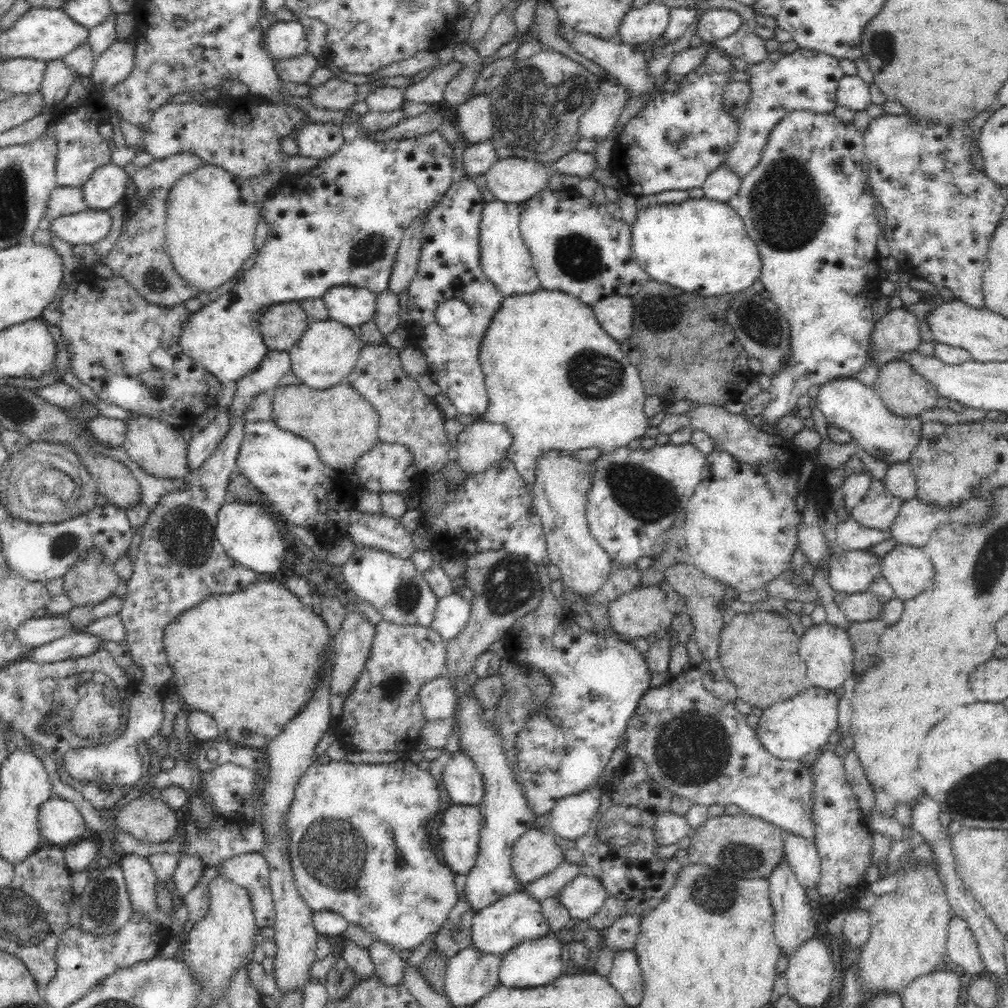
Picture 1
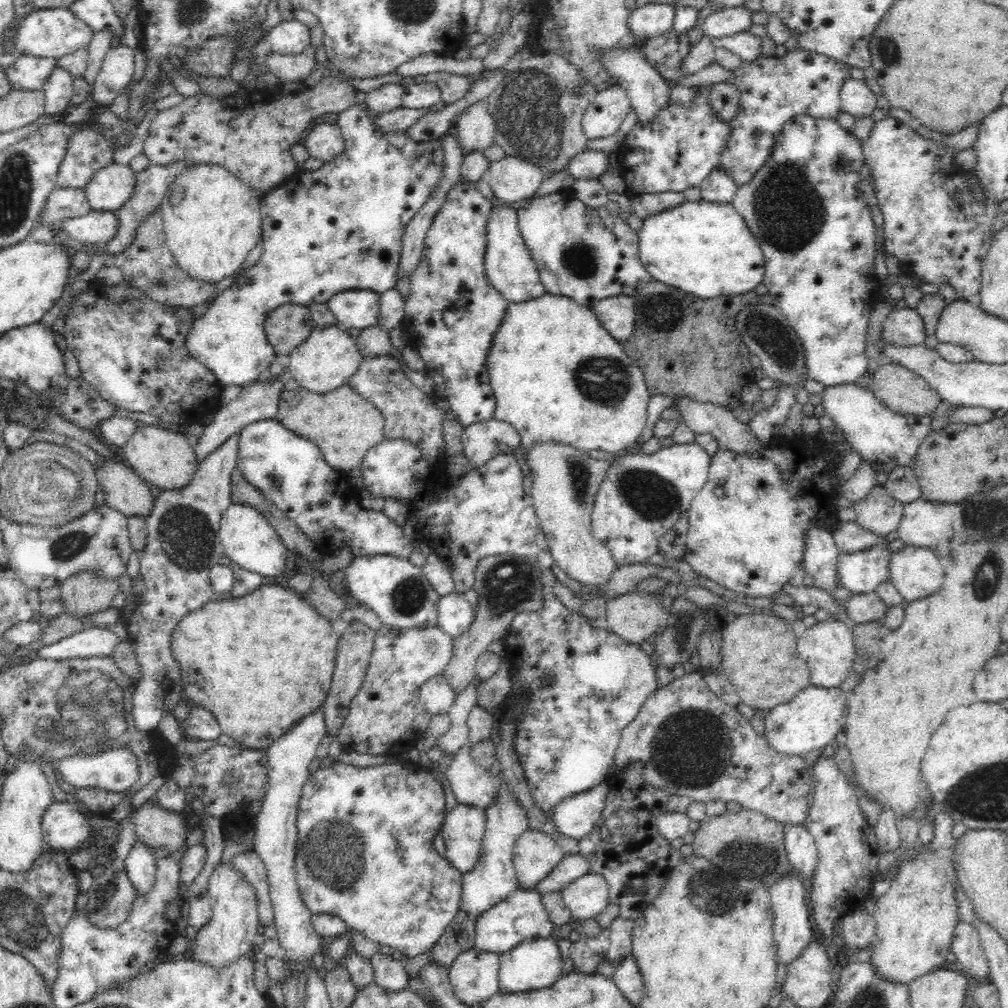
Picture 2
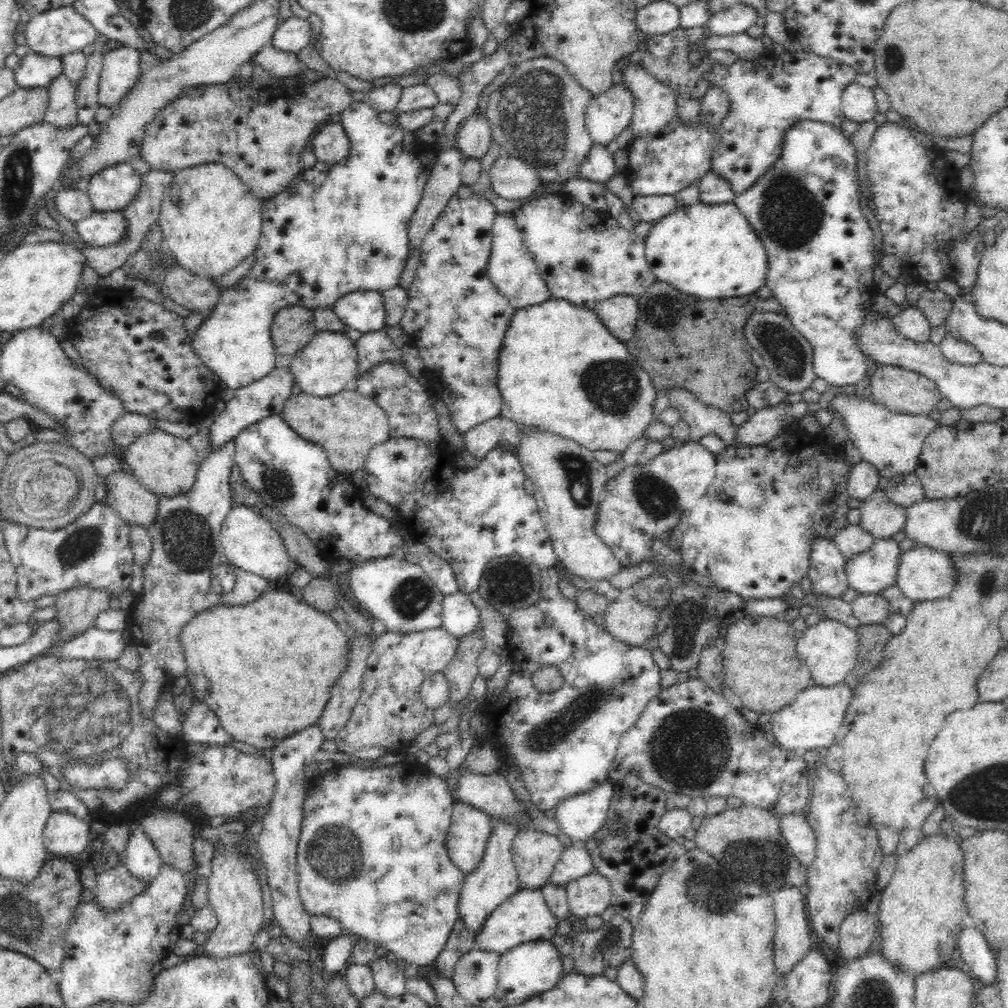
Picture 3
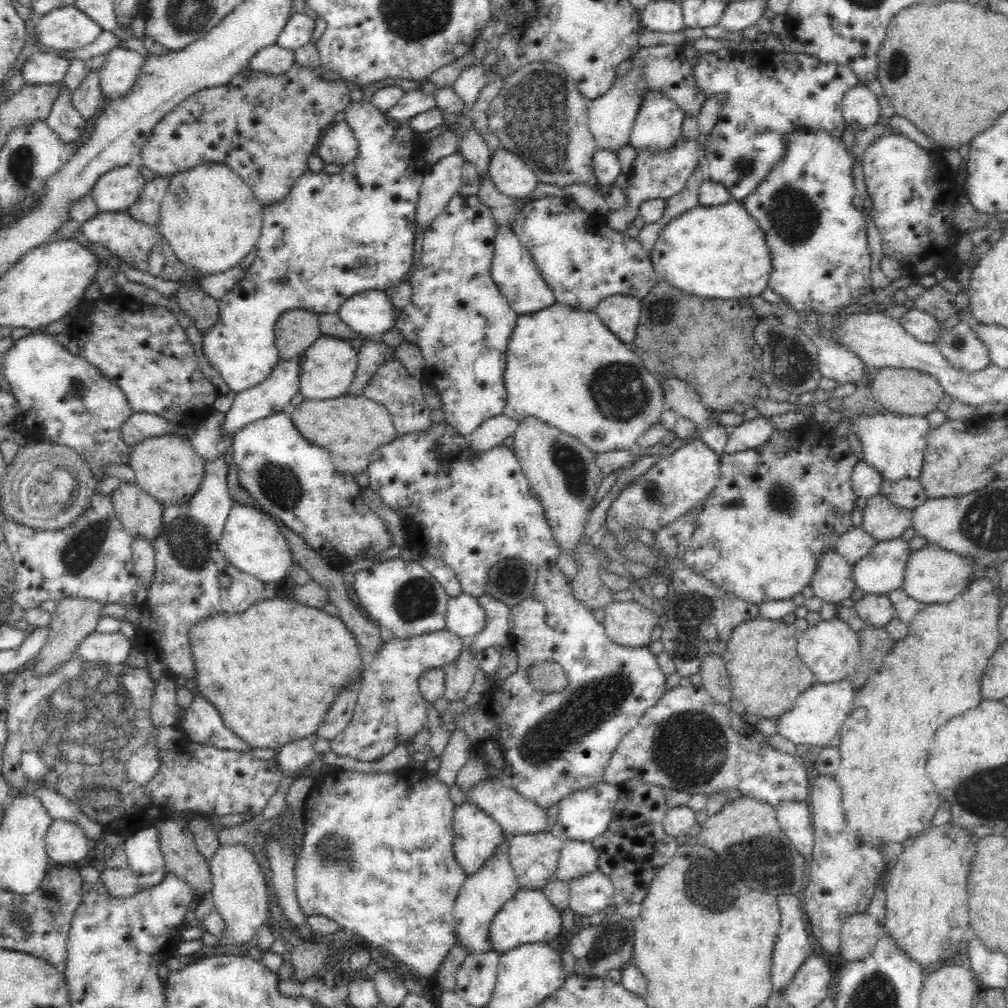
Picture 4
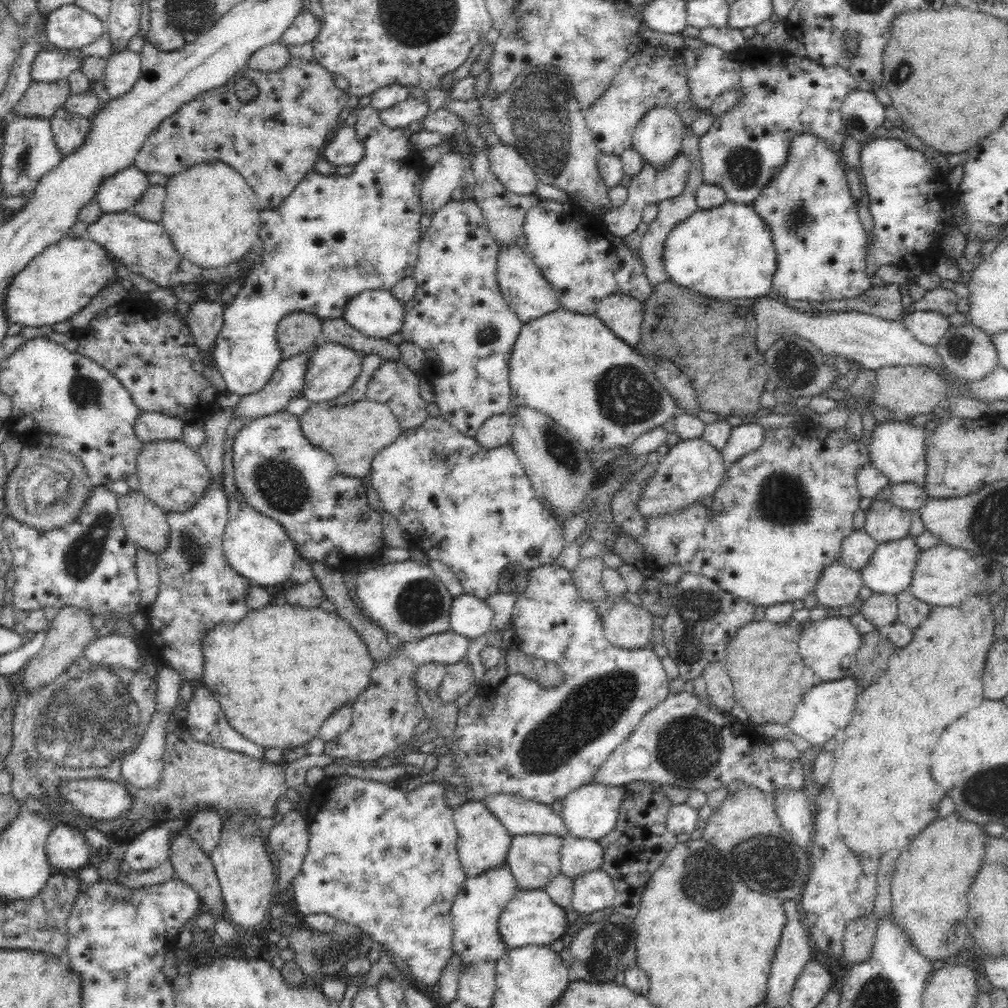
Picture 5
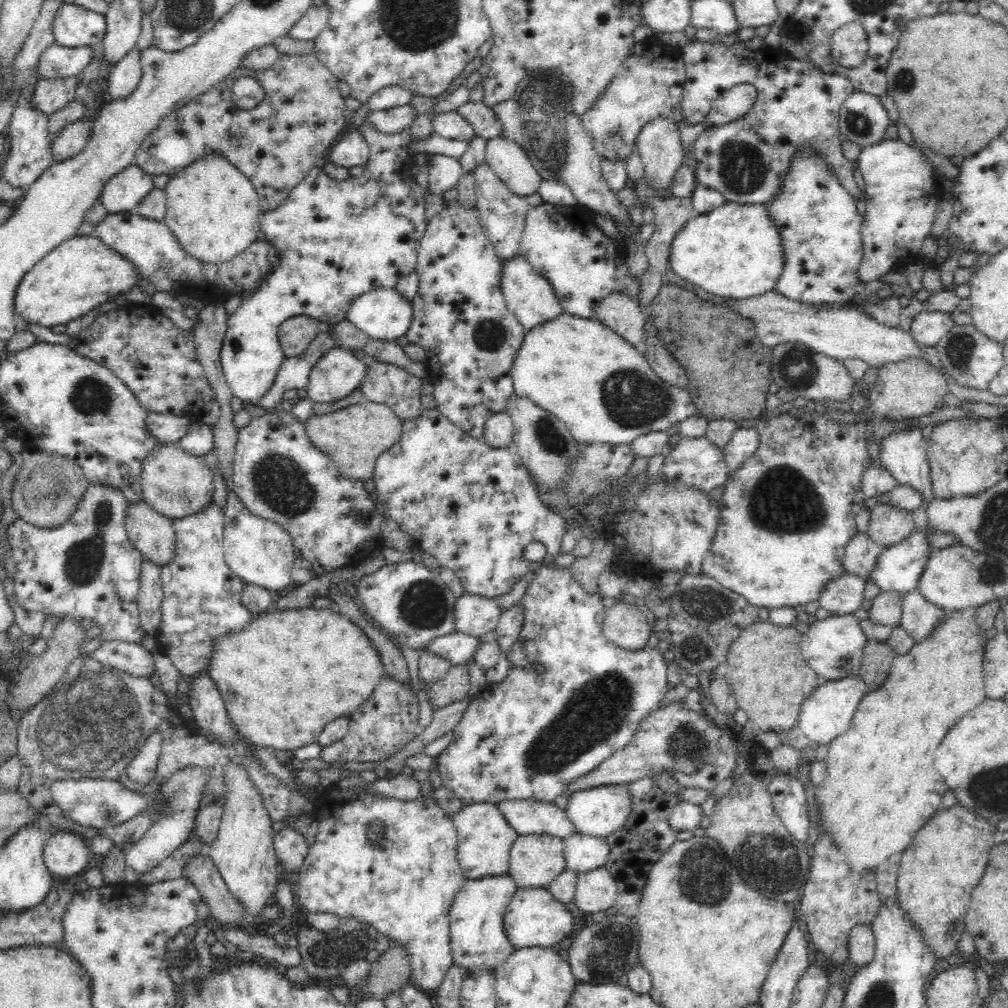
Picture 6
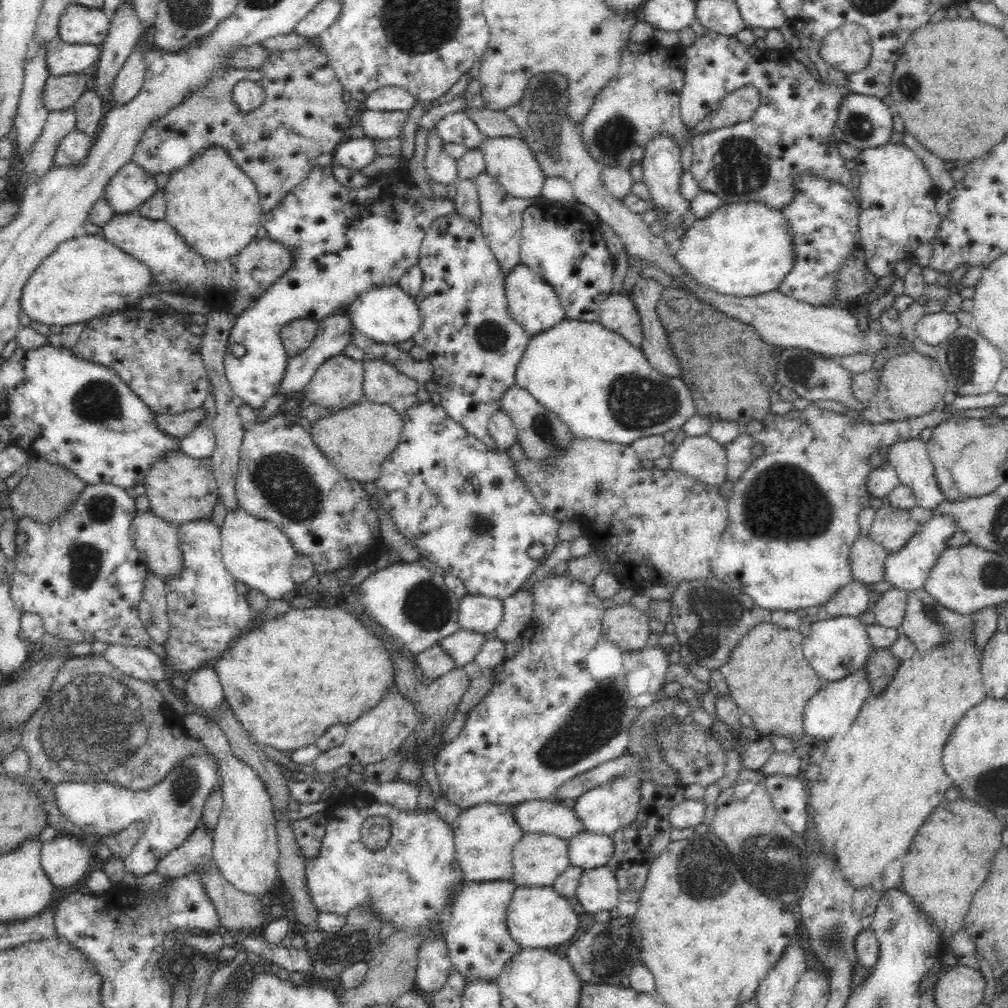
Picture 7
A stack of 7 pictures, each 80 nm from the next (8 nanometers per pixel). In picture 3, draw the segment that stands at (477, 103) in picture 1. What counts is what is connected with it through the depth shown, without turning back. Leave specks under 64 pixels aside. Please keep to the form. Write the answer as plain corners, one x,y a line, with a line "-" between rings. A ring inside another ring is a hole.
477,107
457,130
455,146
465,158
482,158
493,142
487,115
479,109

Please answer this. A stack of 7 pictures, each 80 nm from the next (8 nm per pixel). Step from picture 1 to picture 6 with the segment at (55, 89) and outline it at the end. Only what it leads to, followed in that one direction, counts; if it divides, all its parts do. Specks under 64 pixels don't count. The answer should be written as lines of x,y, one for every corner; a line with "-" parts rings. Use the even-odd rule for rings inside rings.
82,118
70,124
64,124
53,139
52,155
55,162
62,162
82,152
91,138
91,126

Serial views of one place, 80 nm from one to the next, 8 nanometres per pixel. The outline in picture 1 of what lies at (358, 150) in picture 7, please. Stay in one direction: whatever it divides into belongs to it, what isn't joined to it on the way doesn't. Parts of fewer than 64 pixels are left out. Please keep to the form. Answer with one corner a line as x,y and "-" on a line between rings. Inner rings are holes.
307,121
293,135
298,151
308,158
322,159
334,154
344,143
339,125

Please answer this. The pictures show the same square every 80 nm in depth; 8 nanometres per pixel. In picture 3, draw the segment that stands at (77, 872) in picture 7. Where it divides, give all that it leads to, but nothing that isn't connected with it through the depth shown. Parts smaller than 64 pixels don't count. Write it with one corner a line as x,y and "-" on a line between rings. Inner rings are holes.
53,810
43,828
43,839
51,856
69,859
78,856
90,842
88,822
65,812

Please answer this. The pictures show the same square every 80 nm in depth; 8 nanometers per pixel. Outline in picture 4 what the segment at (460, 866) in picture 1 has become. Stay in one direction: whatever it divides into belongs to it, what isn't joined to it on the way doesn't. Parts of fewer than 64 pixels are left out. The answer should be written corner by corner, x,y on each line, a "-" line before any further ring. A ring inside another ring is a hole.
467,800
455,805
452,854
464,872
474,874
502,842
502,827
480,807

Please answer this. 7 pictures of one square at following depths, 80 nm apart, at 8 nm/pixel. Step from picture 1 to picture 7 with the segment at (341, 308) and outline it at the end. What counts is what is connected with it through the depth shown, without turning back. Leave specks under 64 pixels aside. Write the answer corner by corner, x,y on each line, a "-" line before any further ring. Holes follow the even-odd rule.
400,285
383,286
361,294
348,306
347,312
353,326
364,336
386,344
410,340
418,326
422,324
414,296
404,293

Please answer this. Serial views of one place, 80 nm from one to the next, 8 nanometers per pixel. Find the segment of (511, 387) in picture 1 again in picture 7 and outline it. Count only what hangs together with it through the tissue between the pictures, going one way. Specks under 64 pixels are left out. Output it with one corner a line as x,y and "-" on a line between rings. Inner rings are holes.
564,316
558,324
550,326
548,330
542,330
538,334
532,334
528,338
526,350
520,358
514,372
515,384
526,392
530,393
544,408
551,410
558,418
569,428
573,438
598,439
604,442
617,442
620,444
629,444
638,438
652,436
654,434
664,434
668,430
673,430
677,426
682,426
686,420
690,420
697,413
695,409
695,400
692,396
690,387
680,377
664,377
658,374
650,366
646,355
641,348
632,346
621,334
616,334
613,330
606,328
599,320
584,322
572,320

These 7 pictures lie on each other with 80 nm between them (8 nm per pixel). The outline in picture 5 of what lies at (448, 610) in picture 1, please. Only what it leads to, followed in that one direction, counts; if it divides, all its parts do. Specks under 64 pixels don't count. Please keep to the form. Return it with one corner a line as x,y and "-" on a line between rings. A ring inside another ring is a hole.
462,593
453,597
450,609
449,622
452,632
472,639
490,630
493,611
484,599

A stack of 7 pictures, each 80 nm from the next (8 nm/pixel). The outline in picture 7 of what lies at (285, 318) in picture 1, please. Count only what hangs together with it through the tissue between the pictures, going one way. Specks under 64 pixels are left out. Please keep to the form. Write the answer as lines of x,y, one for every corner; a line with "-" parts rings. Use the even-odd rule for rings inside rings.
298,318
285,324
279,335
286,354
293,357
308,348
316,336
318,327
320,322
306,318

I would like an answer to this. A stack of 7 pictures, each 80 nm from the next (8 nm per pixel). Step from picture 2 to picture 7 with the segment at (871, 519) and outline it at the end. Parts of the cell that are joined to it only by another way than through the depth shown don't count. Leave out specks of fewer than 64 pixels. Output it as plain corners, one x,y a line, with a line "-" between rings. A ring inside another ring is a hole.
886,502
876,510
869,535
887,553
894,553
909,542
918,528
918,524
906,510
892,507

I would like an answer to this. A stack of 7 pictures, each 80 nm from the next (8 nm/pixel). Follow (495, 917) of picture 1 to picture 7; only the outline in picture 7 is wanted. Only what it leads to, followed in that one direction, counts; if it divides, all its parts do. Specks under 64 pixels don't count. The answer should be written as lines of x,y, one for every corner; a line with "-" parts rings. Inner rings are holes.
552,885
517,887
508,905
506,920
510,938
523,949
528,947
546,949
550,946
556,948
558,944
569,941
581,925
568,899
558,895
552,889

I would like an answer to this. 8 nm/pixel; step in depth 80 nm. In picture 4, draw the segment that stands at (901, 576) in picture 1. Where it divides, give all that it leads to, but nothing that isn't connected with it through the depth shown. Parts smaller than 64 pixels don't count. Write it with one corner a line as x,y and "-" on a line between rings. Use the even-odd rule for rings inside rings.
927,544
920,550
910,552
908,563
904,566
904,580
900,588
914,600
925,604
949,603
958,596
974,578
974,572
978,572
983,564
975,562
971,558
943,550
938,546

